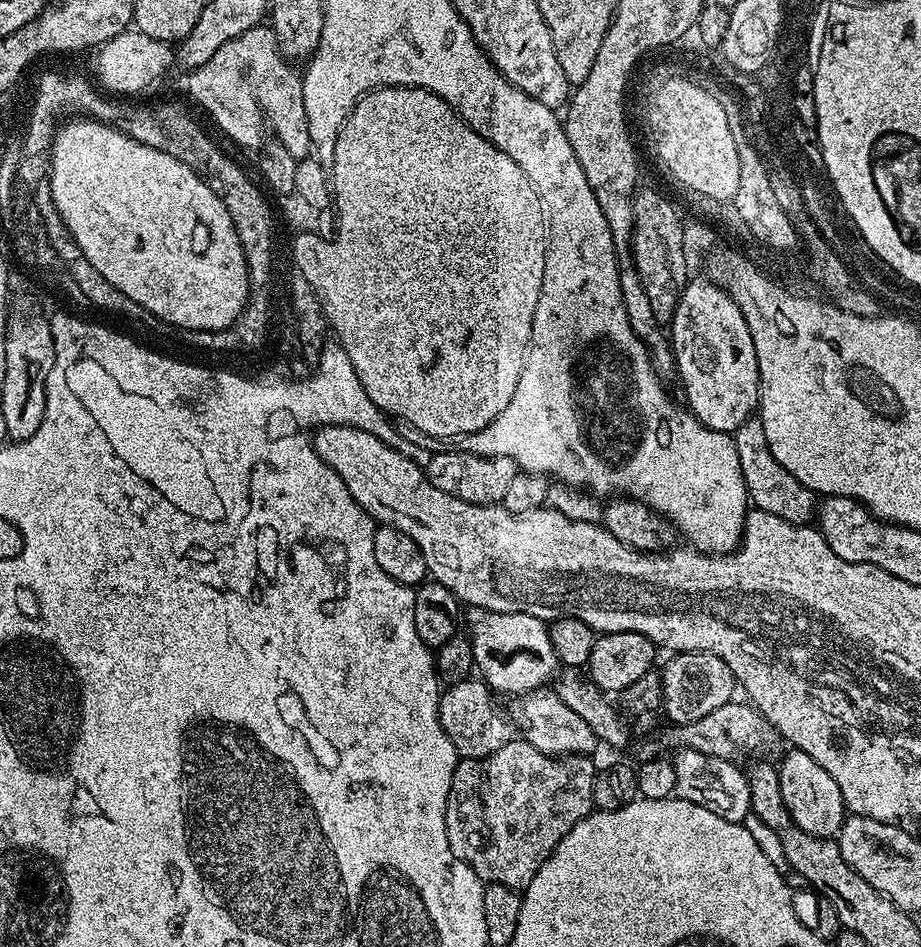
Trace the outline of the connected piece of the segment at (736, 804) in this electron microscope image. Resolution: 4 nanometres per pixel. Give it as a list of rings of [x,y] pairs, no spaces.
[[[686,748],[677,751],[674,756],[676,765],[675,795],[681,800],[689,800],[698,806],[706,806],[706,810],[714,810],[726,822],[744,824],[751,810],[750,786],[745,769],[740,769],[733,761],[723,760],[710,754],[702,754],[698,750]]]

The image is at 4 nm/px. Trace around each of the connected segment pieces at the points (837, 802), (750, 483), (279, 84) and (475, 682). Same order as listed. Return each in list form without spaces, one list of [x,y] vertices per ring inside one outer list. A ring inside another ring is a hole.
[[[789,747],[779,757],[778,771],[782,802],[786,802],[786,810],[798,830],[806,830],[806,834],[814,834],[823,840],[835,837],[846,819],[844,799],[842,790],[838,790],[838,782],[834,782],[834,778],[830,778],[830,774],[826,774],[826,770],[822,770],[822,766],[810,758],[810,754],[794,747]]]
[[[753,418],[742,422],[742,426],[734,433],[734,439],[738,446],[738,462],[742,462],[742,478],[746,482],[749,501],[755,507],[766,510],[766,514],[778,514],[778,518],[786,518],[786,522],[791,524],[808,524],[811,516],[813,519],[818,512],[817,493],[802,486],[802,482],[798,482],[798,478],[794,478],[794,474],[790,474],[790,470],[786,470],[786,466],[782,466],[778,458],[774,458],[774,454],[770,454],[770,446],[766,442],[760,419]]]
[[[261,22],[246,30],[246,34],[226,42],[226,46],[220,47],[210,57],[210,62],[191,69],[187,73],[187,95],[212,115],[213,122],[234,143],[253,150],[259,149],[265,139],[264,116],[260,108],[268,112],[268,120],[276,131],[273,133],[299,162],[312,152],[312,143],[310,126],[306,126],[306,105],[302,100],[304,77],[291,66],[280,52],[274,28]]]
[[[469,678],[449,683],[440,694],[440,721],[442,730],[454,742],[457,757],[465,760],[482,760],[485,756],[494,754],[506,742],[514,739],[514,728],[508,725],[508,720],[496,709],[492,701],[493,689],[489,688],[480,678]]]

